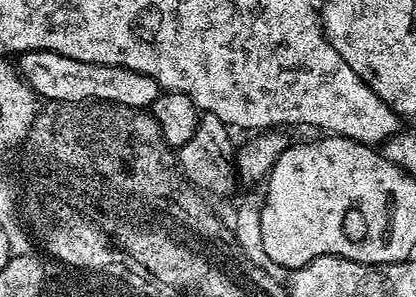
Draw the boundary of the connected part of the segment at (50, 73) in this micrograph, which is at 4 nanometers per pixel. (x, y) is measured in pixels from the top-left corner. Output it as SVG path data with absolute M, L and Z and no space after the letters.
M23 52L17 57L16 67L22 74L26 85L34 92L35 97L46 99L46 102L84 102L85 100L103 100L120 106L149 109L156 102L160 89L156 81L148 78L148 74L140 74L136 70L128 70L120 66L107 64L89 64L80 62L76 58L61 56L55 52Z

